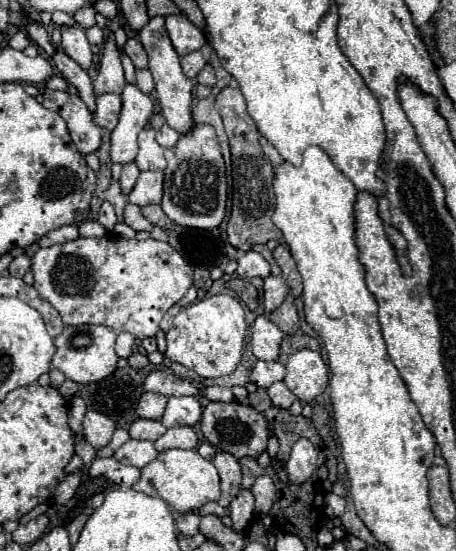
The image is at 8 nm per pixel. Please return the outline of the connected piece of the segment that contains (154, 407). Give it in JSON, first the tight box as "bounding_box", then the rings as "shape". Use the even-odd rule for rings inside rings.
{"bounding_box":[136,392,168,420],"shape":[[[144,392],[138,400],[136,412],[140,418],[150,418],[150,420],[160,420],[164,414],[168,398],[162,394],[154,394],[154,392]]]}

